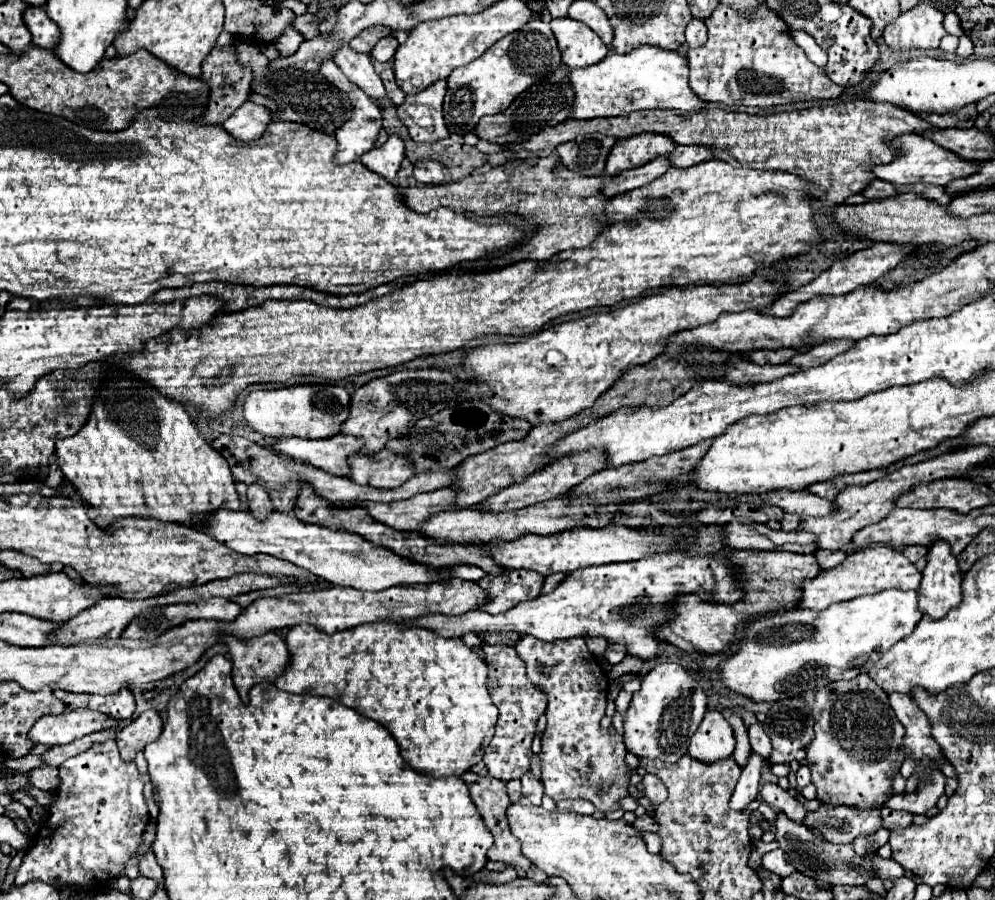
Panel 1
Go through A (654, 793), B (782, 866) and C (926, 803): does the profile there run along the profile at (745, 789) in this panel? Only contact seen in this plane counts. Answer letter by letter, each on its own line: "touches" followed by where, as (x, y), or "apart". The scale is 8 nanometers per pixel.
A: apart
B: apart
C: apart

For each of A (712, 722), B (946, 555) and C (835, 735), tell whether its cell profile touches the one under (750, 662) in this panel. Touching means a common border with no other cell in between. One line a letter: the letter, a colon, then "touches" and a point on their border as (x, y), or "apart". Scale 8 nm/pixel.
A: apart
B: touches (918, 603)
C: touches (833, 682)

